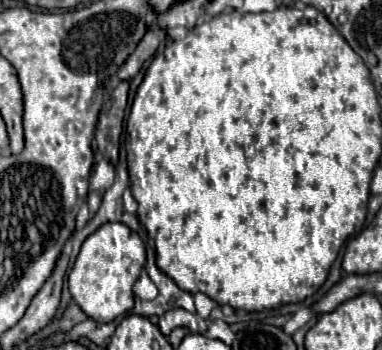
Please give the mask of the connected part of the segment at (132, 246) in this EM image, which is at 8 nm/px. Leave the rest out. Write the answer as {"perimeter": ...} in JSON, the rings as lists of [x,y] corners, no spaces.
{"perimeter":[[[104,224],[86,238],[68,276],[70,294],[86,316],[96,322],[112,322],[134,306],[134,282],[146,264],[144,242],[126,224]]]}

